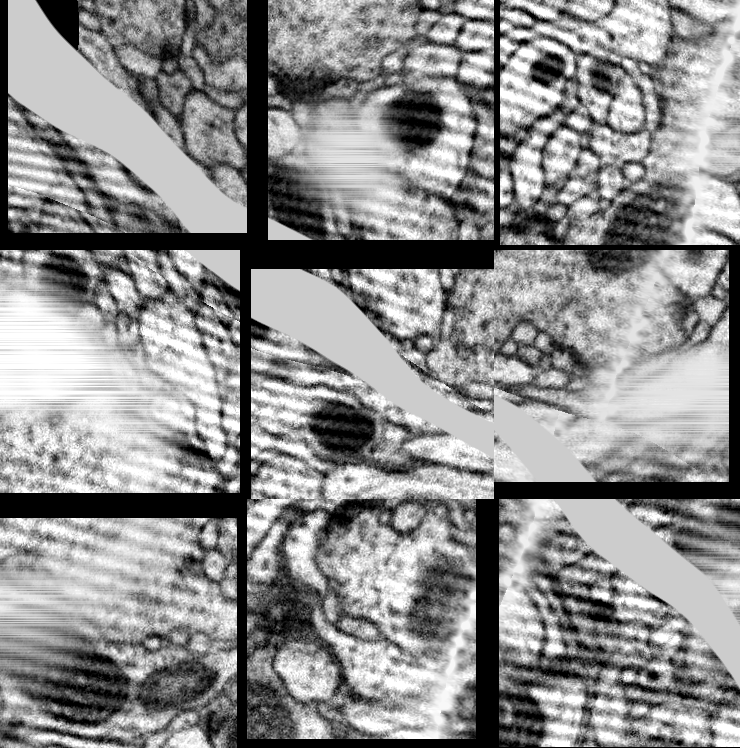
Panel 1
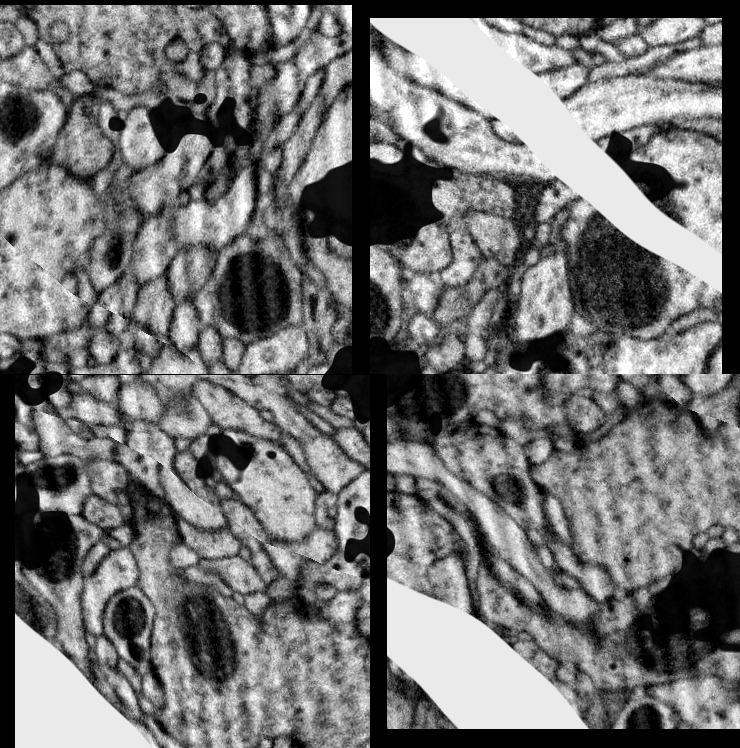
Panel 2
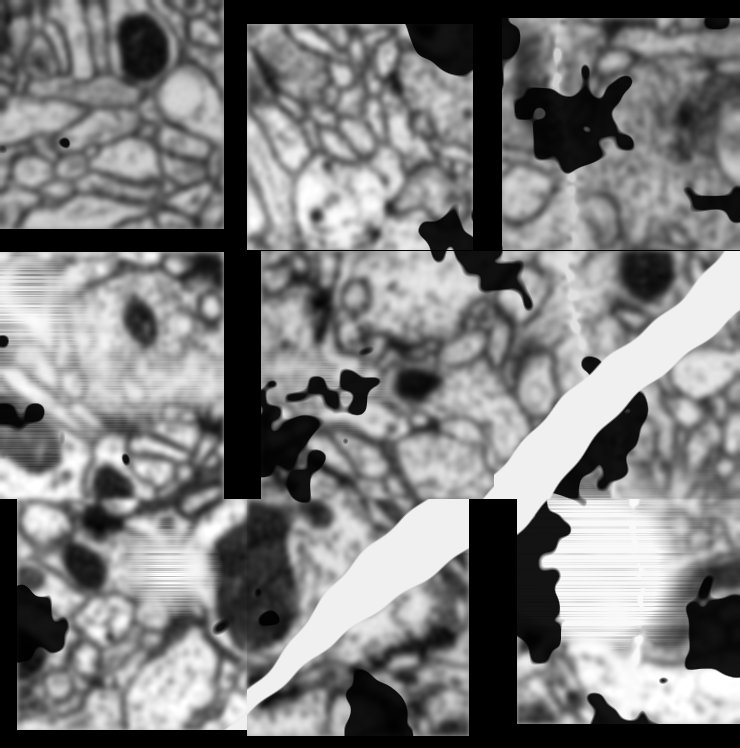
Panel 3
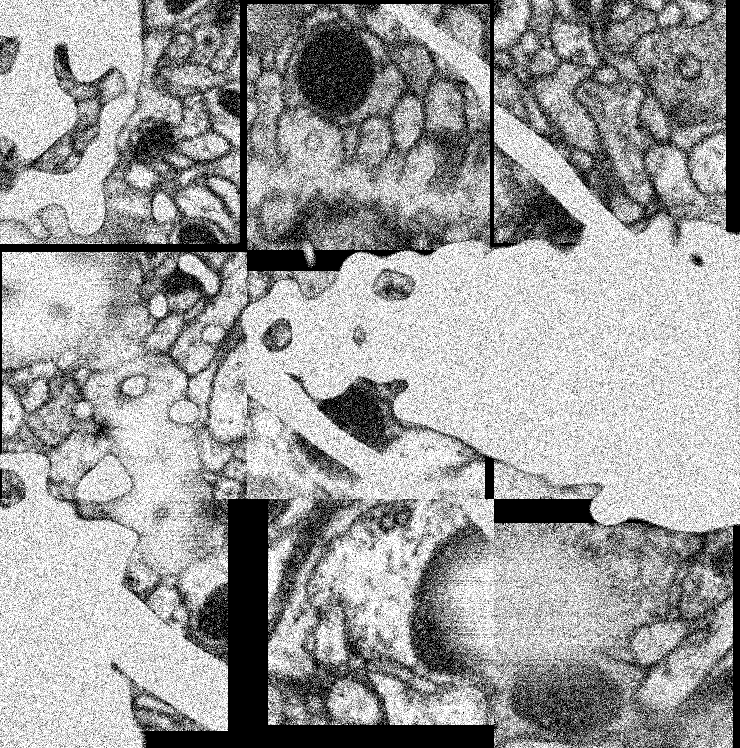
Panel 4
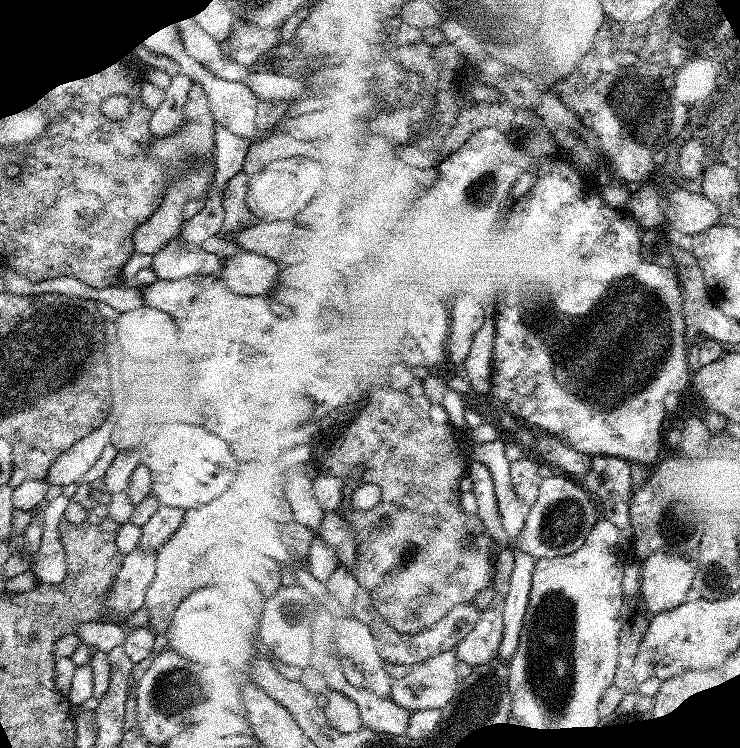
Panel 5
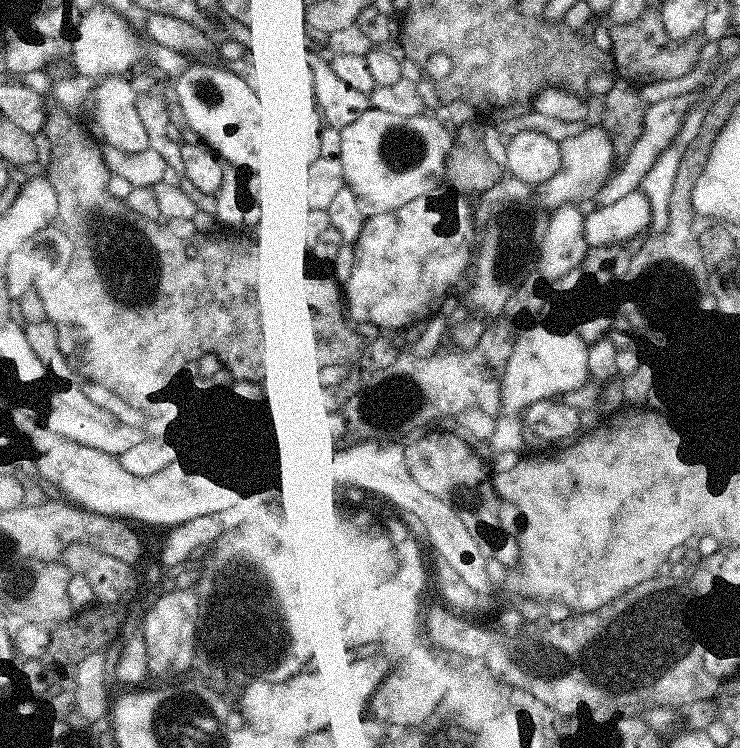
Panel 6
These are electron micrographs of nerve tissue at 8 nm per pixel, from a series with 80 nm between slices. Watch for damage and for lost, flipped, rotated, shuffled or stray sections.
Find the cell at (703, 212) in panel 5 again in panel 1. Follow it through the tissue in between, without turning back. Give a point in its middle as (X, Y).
(307, 671)

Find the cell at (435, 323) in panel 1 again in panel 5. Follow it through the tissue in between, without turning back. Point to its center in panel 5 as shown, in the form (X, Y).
(255, 371)

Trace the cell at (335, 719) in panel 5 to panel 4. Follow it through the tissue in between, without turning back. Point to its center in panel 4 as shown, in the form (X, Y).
(202, 150)

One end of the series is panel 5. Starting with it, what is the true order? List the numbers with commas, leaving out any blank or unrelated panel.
5, 3, 4, 2, 6, 1

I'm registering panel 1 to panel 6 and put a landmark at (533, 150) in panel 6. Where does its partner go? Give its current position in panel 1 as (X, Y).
(272, 133)

